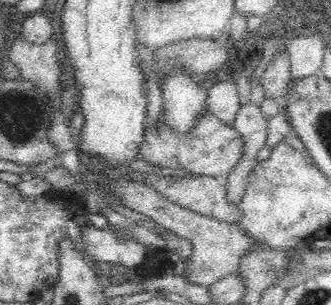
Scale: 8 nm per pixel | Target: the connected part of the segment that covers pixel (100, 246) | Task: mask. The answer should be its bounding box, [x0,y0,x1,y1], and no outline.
[82,226,152,269]

